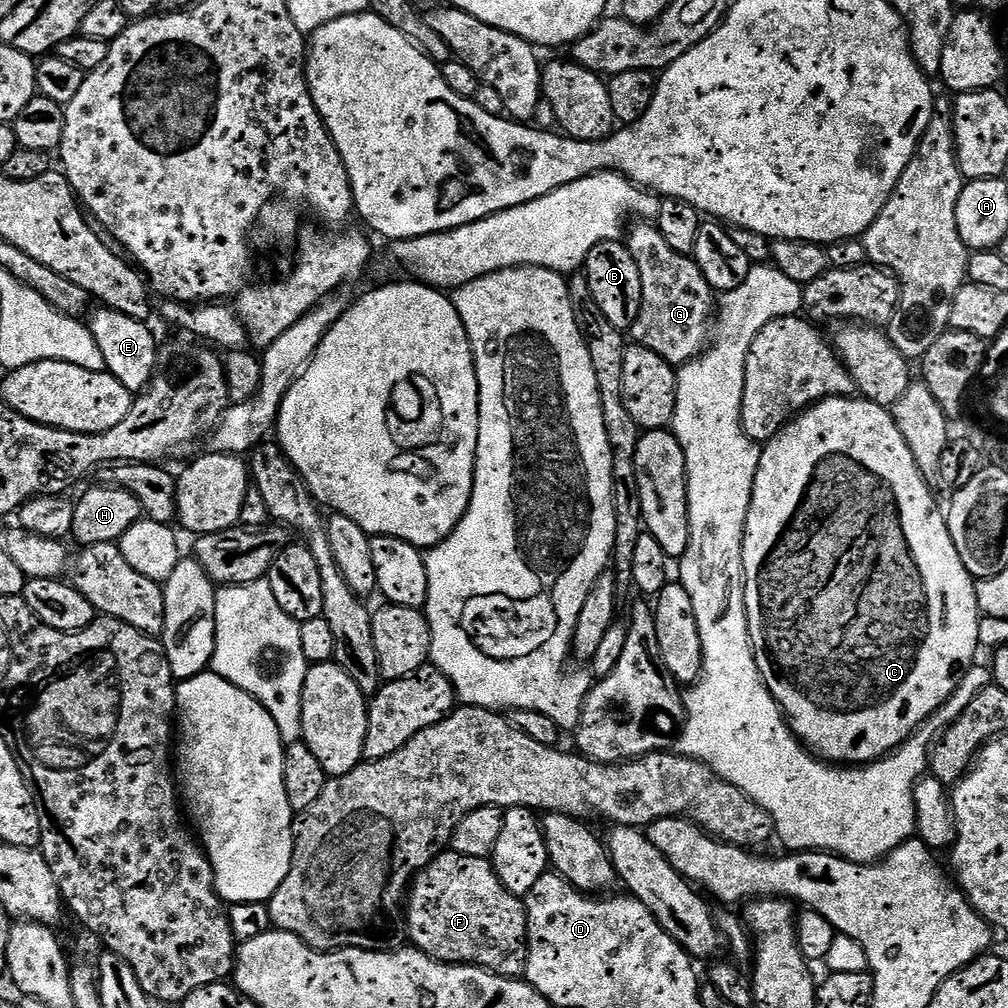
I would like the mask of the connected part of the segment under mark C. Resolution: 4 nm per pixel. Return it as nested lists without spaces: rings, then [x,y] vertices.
[[[833,398],[813,404],[811,408],[801,412],[799,416],[785,424],[784,429],[776,437],[763,445],[760,453],[760,465],[754,478],[754,490],[748,511],[748,521],[744,523],[744,581],[746,582],[744,601],[748,615],[748,633],[754,650],[756,665],[762,674],[764,685],[767,686],[772,697],[778,702],[780,711],[784,713],[785,720],[792,728],[792,733],[812,755],[819,756],[825,762],[831,762],[837,766],[863,766],[872,763],[874,760],[882,760],[885,756],[895,752],[920,725],[926,723],[947,702],[950,694],[954,694],[960,677],[973,667],[975,660],[972,659],[975,658],[976,652],[981,651],[978,642],[978,626],[982,619],[982,613],[980,611],[978,584],[977,581],[972,579],[972,575],[966,570],[966,566],[962,566],[962,558],[958,558],[954,538],[950,538],[945,513],[942,511],[941,505],[940,508],[936,505],[936,500],[932,497],[932,492],[928,488],[931,488],[929,481],[925,480],[923,474],[918,470],[918,462],[914,462],[914,454],[910,454],[910,446],[906,446],[906,438],[902,438],[902,434],[898,434],[898,426],[894,422],[891,411],[863,398]]]

